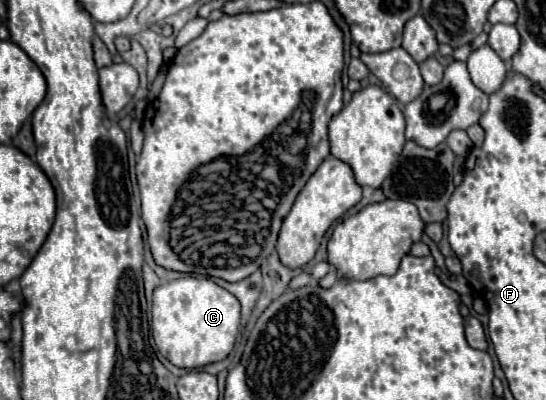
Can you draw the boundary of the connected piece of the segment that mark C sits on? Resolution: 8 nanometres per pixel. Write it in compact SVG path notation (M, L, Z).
M183 277L153 291L151 333L161 355L175 367L201 369L223 361L239 333L239 301L207 277Z

